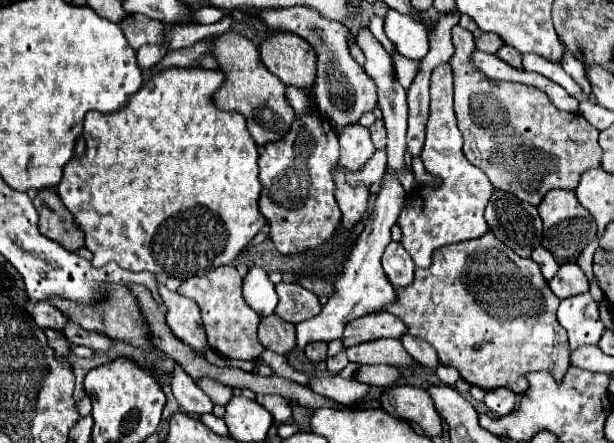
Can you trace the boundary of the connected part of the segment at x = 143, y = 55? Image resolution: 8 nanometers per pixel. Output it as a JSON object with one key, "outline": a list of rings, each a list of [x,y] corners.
{"outline":[[[143,45],[137,51],[137,65],[141,69],[151,69],[163,59],[165,53],[167,53],[167,49],[163,45]]]}

